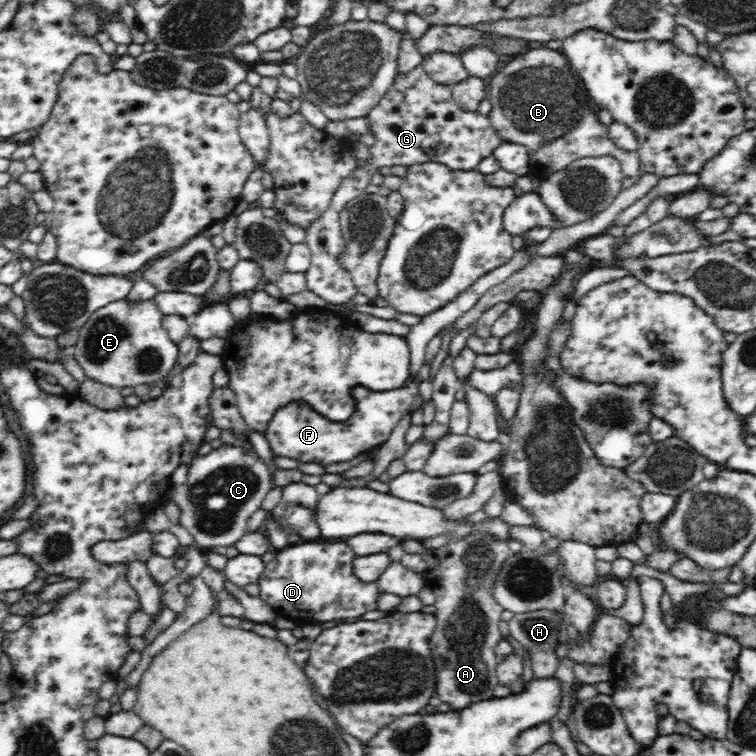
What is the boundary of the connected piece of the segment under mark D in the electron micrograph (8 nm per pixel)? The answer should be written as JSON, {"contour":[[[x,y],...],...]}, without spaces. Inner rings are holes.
{"contour":[[[306,542],[288,546],[276,551],[274,559],[265,564],[257,580],[259,597],[275,608],[278,616],[298,624],[360,618],[362,614],[376,610],[382,589],[377,581],[362,581],[355,574],[356,558],[354,547],[348,542]]]}

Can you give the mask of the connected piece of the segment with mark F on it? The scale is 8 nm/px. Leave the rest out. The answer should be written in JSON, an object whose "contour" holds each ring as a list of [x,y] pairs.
{"contour":[[[415,381],[403,388],[385,392],[371,392],[364,387],[357,387],[352,391],[352,397],[357,403],[357,409],[348,420],[340,423],[330,421],[302,401],[276,410],[264,434],[273,454],[322,466],[348,462],[358,454],[380,448],[389,439],[402,416],[412,415],[424,406],[419,395],[419,384]]]}

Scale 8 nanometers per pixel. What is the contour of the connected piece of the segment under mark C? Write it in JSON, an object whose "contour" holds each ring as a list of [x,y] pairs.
{"contour":[[[224,444],[206,455],[192,460],[188,470],[188,480],[183,485],[172,486],[169,496],[180,509],[179,524],[194,537],[193,544],[202,551],[216,546],[234,546],[244,534],[248,533],[248,520],[253,512],[261,509],[262,501],[272,490],[271,474],[266,464],[261,461],[254,449],[246,451],[242,447]]]}

